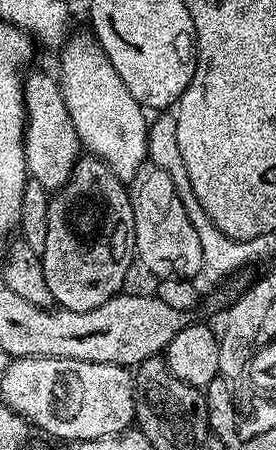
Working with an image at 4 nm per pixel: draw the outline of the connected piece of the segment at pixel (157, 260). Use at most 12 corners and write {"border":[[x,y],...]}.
{"border":[[167,171],[128,182],[133,245],[157,279],[196,278],[203,247]]}

